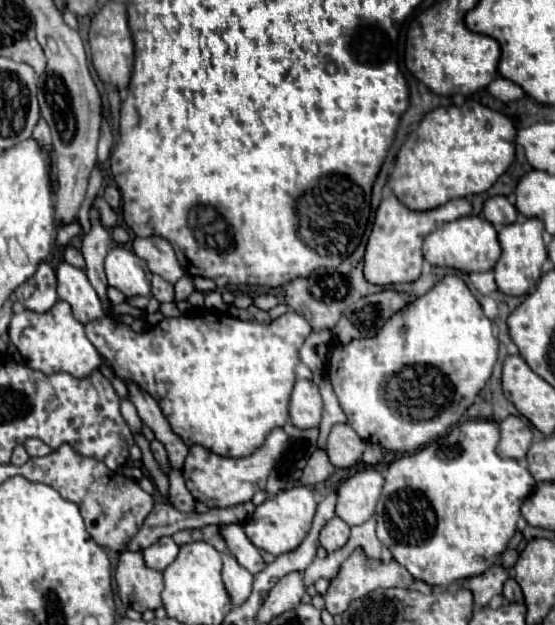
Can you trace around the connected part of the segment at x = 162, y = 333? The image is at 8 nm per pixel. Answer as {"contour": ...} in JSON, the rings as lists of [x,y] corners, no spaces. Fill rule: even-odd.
{"contour":[[[288,310],[270,324],[196,312],[182,314],[180,318],[164,318],[144,332],[134,332],[128,324],[116,322],[110,316],[92,320],[84,328],[88,340],[112,366],[116,378],[148,392],[160,404],[172,430],[186,446],[200,444],[208,446],[214,454],[236,458],[258,450],[274,428],[282,428],[288,422],[288,404],[296,382],[294,368],[300,362],[298,350],[312,332],[306,318],[294,310]]]}

